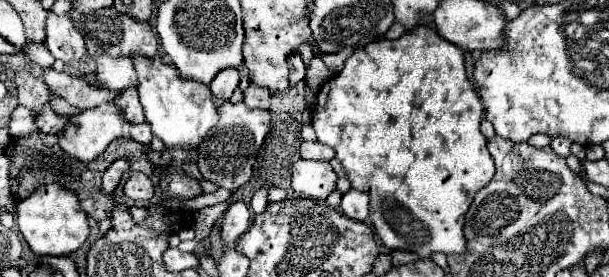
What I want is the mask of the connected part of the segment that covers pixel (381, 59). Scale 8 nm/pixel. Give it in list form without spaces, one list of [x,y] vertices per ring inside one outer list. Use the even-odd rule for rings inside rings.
[[[419,25],[417,29],[411,29],[403,33],[399,39],[389,41],[389,39],[379,39],[375,43],[369,43],[361,49],[355,49],[353,55],[345,61],[343,69],[333,75],[325,85],[321,85],[317,93],[317,103],[313,107],[313,129],[317,133],[317,141],[325,143],[335,149],[335,157],[341,161],[343,171],[357,191],[365,191],[369,195],[369,219],[375,225],[375,231],[379,239],[383,241],[385,247],[393,249],[409,249],[415,251],[421,259],[427,259],[433,251],[443,251],[443,253],[463,253],[465,249],[465,237],[463,237],[463,225],[465,225],[465,213],[475,197],[475,193],[487,183],[487,179],[493,177],[495,165],[491,161],[491,155],[487,151],[487,139],[479,131],[483,115],[483,105],[479,101],[479,95],[473,89],[473,83],[467,77],[465,69],[465,55],[463,51],[439,37],[439,33],[431,27]]]

